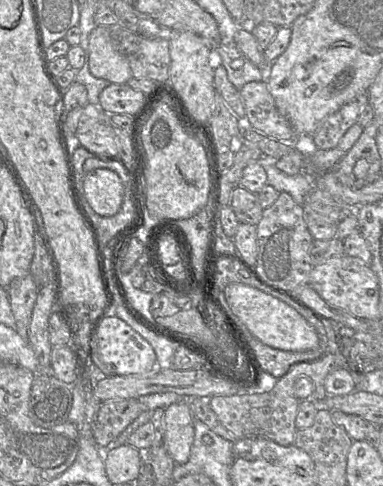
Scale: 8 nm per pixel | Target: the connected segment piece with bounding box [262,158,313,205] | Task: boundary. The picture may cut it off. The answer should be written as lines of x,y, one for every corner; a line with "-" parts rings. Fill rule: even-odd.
262,158
265,160
267,184
279,192
286,192
297,204
303,205
308,193
313,189
312,177
301,172
296,175
288,175
279,170
275,163
278,159

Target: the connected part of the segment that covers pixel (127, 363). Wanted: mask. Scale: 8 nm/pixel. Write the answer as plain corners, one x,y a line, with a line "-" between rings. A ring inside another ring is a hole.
106,316
92,329
91,362
106,376
153,373
157,358
153,347
139,333
118,317

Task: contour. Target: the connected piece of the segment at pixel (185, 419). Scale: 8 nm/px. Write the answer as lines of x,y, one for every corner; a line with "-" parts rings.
187,400
164,409
165,431
163,444
175,464
189,460
194,440
194,415

